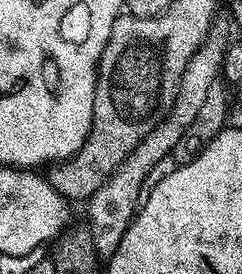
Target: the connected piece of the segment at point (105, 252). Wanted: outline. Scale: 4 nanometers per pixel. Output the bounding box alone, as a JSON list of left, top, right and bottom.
[85,42,224,257]

